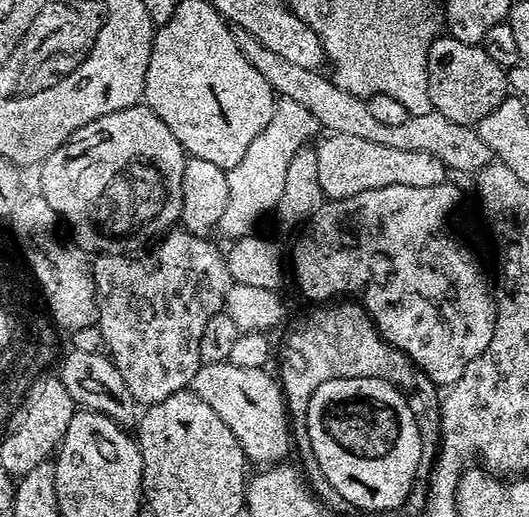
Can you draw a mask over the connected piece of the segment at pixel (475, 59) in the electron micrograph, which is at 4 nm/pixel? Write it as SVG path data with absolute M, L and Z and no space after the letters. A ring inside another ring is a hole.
M447 34L437 35L432 41L428 48L428 93L433 109L444 114L446 118L456 123L479 125L480 120L486 118L486 114L490 114L494 106L501 104L509 92L506 69L498 66L498 62L494 62L494 58L490 58L490 54L486 54L486 50L479 44L458 42L458 38Z

